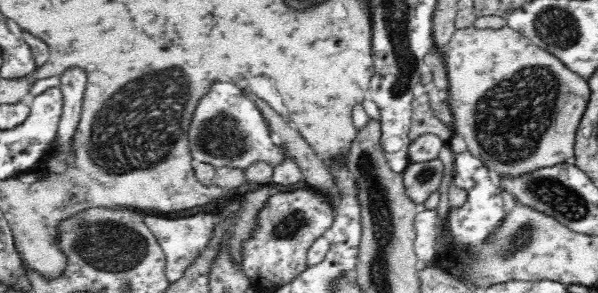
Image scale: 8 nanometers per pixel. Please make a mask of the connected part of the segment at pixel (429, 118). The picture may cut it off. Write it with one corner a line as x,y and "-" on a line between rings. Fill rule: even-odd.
427,93
421,94
412,101
409,140
412,143
423,134
436,134
445,144
448,144
454,134
453,129
433,114
428,102

